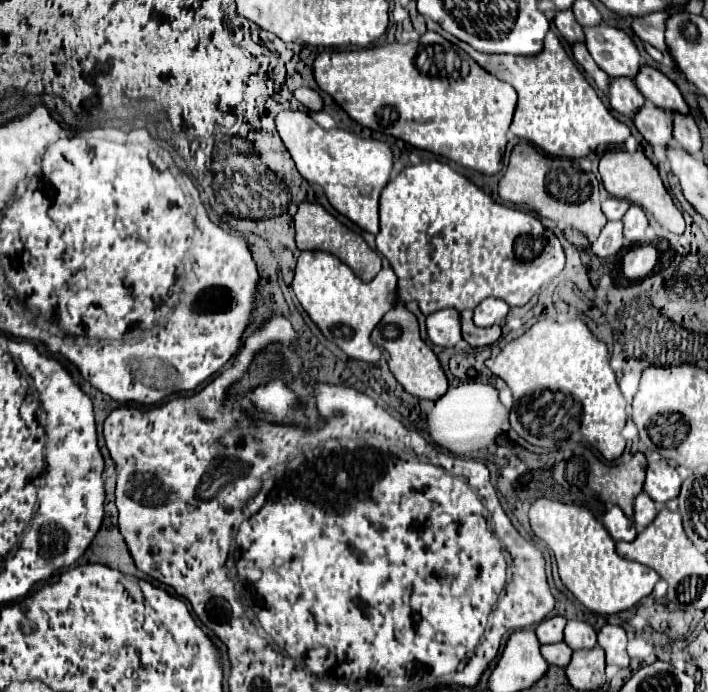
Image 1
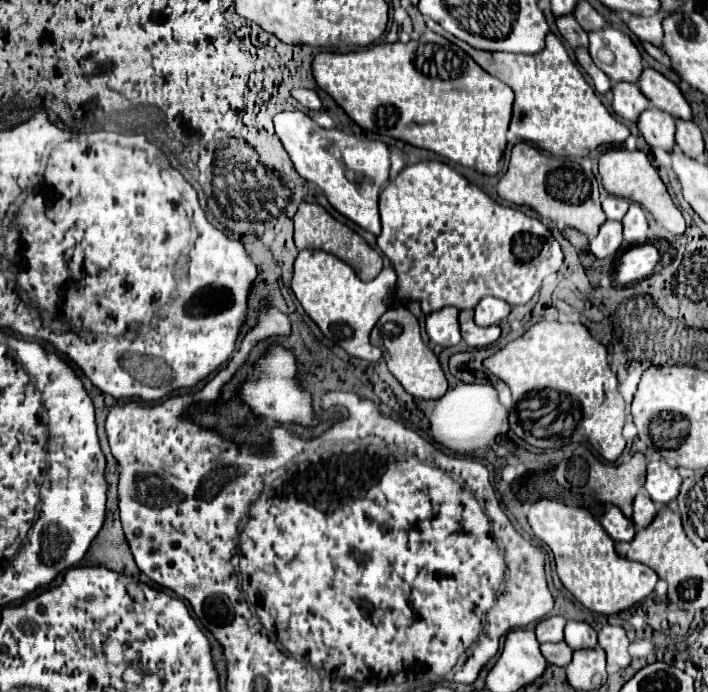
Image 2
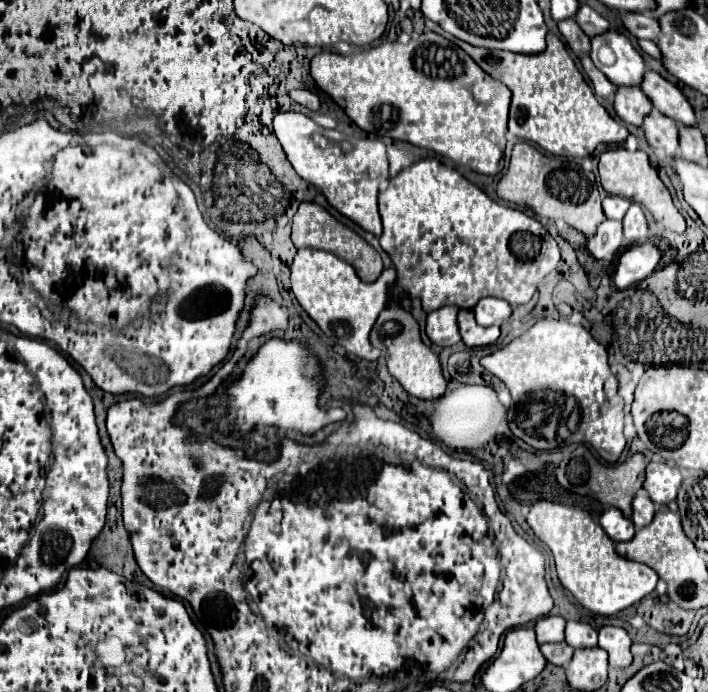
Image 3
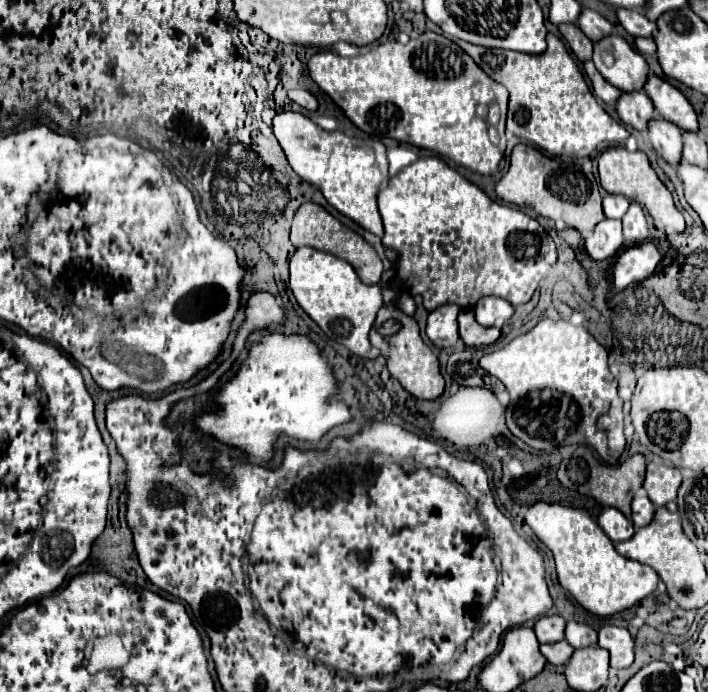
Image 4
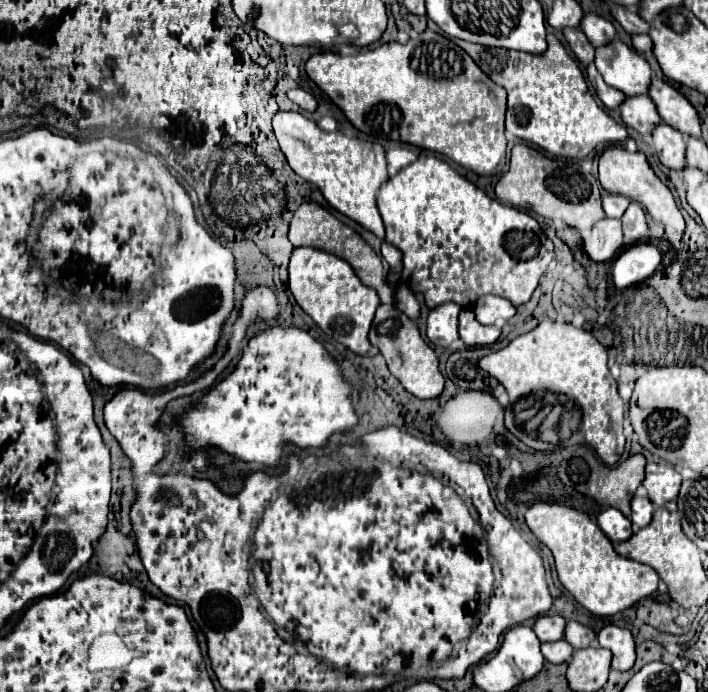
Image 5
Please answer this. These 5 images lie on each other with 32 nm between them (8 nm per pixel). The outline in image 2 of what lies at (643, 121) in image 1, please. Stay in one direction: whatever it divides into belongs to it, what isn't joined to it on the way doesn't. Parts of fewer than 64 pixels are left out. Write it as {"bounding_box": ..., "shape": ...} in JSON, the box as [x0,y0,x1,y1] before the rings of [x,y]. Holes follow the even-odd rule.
{"bounding_box":[638,108,676,152],"shape":[[[648,108],[642,112],[638,130],[646,138],[646,142],[654,148],[664,148],[666,152],[674,152],[676,148],[676,122],[666,112],[660,112],[656,108]]]}

